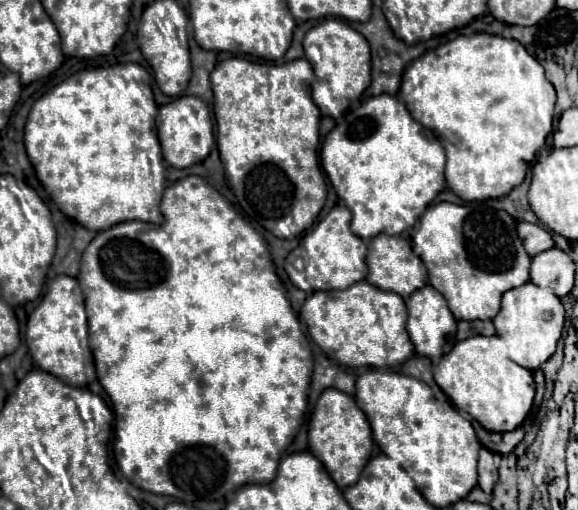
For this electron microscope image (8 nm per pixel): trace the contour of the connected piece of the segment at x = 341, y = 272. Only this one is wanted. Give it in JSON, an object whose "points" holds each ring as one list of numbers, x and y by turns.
{"points":[[344,204,334,206,326,218,322,218,286,258,286,272,294,286,304,292,316,290,344,290,354,282,360,282,368,274,366,266,366,242,350,230,350,210]]}

